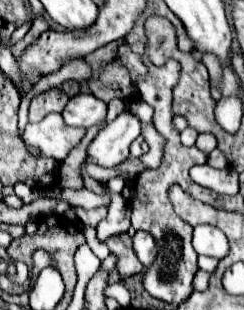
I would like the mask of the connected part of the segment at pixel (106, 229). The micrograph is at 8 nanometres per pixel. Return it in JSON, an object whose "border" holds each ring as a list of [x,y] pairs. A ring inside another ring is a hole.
{"border":[[[101,183],[111,196],[111,203],[105,219],[97,224],[97,238],[103,240],[107,236],[126,233],[131,226],[131,208],[122,194],[113,193],[106,183]]]}

